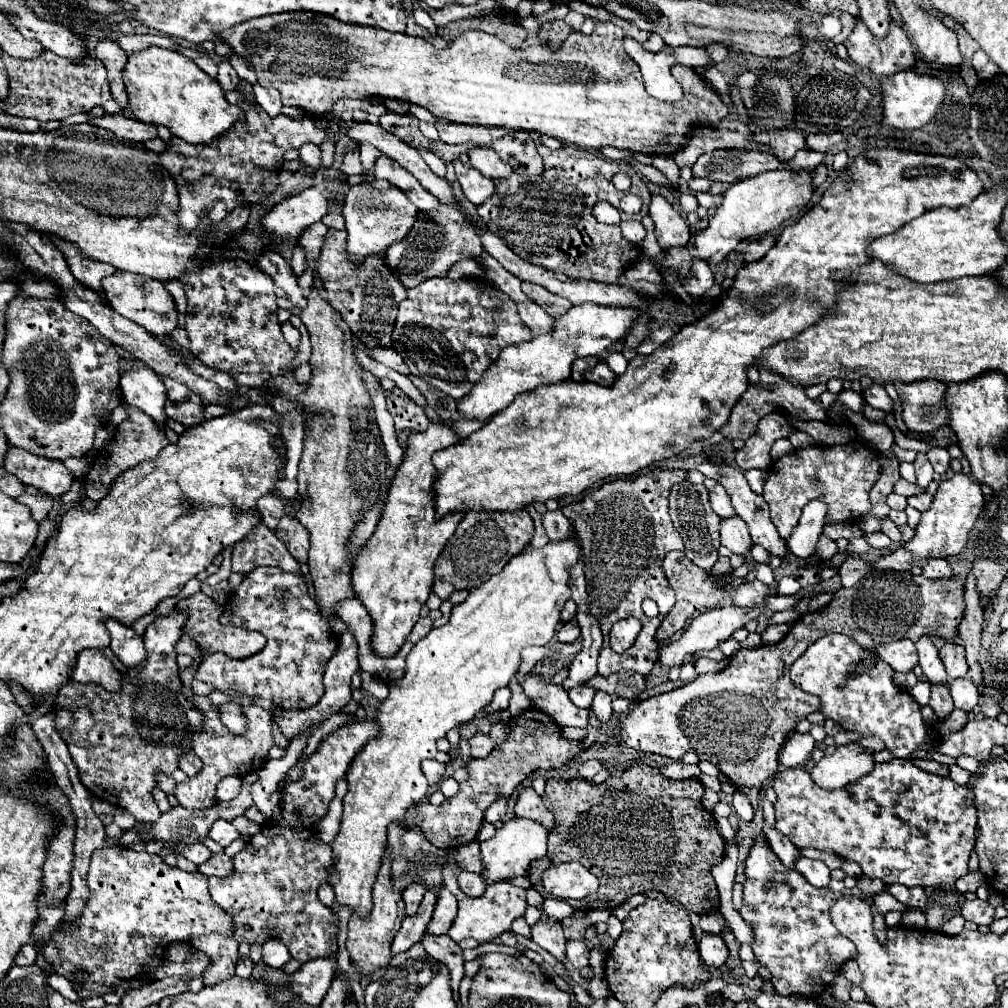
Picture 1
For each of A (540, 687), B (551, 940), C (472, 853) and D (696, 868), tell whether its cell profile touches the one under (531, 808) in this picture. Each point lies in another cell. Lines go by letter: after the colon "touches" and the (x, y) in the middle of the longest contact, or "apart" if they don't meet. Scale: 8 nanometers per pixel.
A: apart
B: apart
C: apart
D: touches (550, 812)

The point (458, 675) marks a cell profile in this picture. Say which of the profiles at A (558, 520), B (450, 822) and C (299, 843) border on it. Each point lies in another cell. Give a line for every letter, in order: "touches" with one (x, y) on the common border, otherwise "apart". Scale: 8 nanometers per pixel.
A: touches (562, 539)
B: touches (410, 807)
C: touches (364, 745)

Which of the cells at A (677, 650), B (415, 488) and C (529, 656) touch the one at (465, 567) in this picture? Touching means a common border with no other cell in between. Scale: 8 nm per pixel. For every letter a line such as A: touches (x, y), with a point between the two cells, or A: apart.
A: apart
B: touches (442, 549)
C: apart

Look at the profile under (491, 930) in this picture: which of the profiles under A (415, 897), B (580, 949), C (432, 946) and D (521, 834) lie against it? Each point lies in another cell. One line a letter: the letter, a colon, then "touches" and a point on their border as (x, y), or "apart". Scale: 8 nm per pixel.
A: apart
B: apart
C: touches (451, 938)
D: touches (498, 881)

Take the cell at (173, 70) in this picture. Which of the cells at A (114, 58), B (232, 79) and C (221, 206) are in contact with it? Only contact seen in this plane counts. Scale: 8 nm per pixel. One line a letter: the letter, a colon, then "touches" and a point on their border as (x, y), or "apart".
A: touches (123, 83)
B: touches (220, 85)
C: touches (222, 133)

